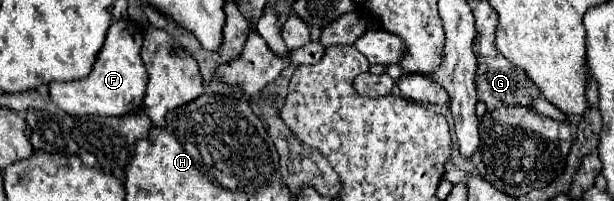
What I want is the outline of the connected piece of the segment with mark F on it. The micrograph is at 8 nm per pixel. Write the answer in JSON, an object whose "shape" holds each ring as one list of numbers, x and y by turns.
{"shape":[[131,20,113,22,107,30,107,38,97,54,91,74,71,82,51,82,49,84,51,102,71,116,85,116,85,114,125,116,129,112,139,110,147,86,147,72,139,56,141,44,143,34]]}

